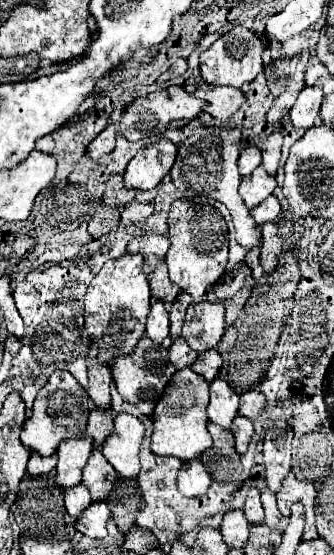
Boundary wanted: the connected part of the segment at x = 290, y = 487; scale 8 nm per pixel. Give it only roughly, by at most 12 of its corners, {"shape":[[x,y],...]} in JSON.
{"shape":[[287,474],[277,492],[277,506],[291,516],[291,506],[305,506],[305,538],[315,538],[315,496],[311,482]]}

